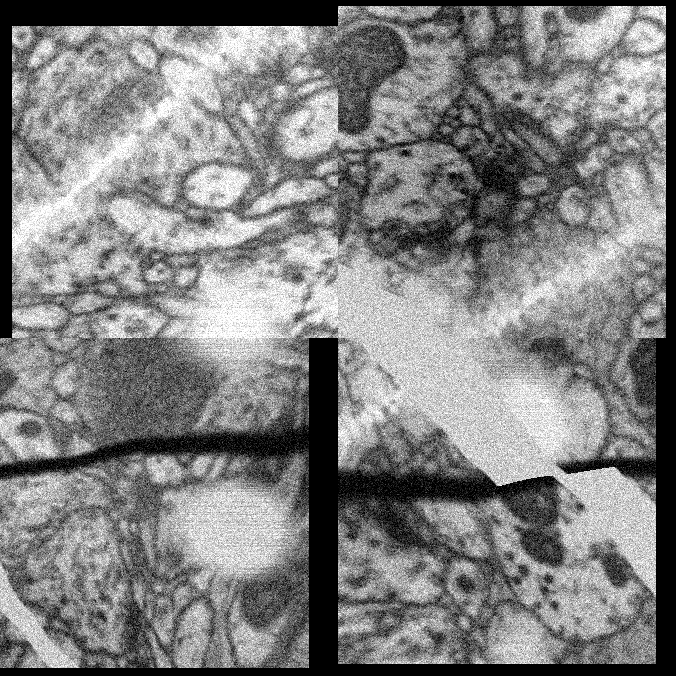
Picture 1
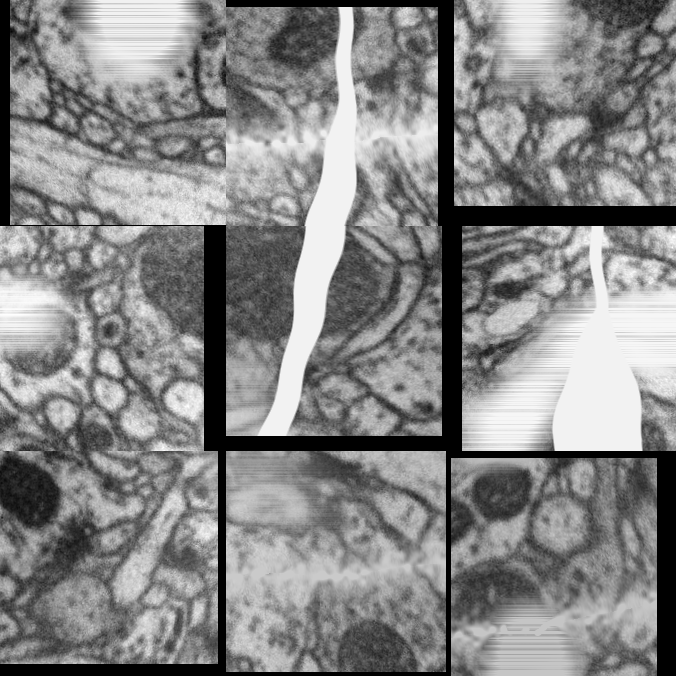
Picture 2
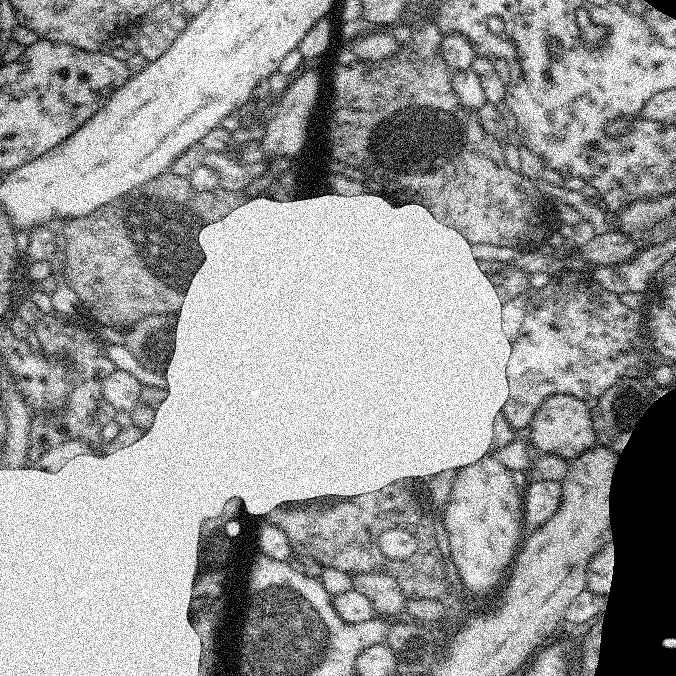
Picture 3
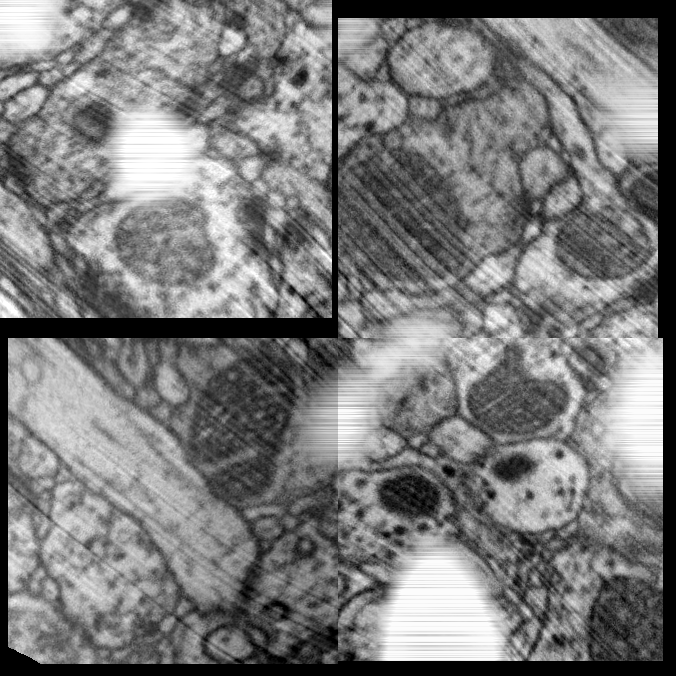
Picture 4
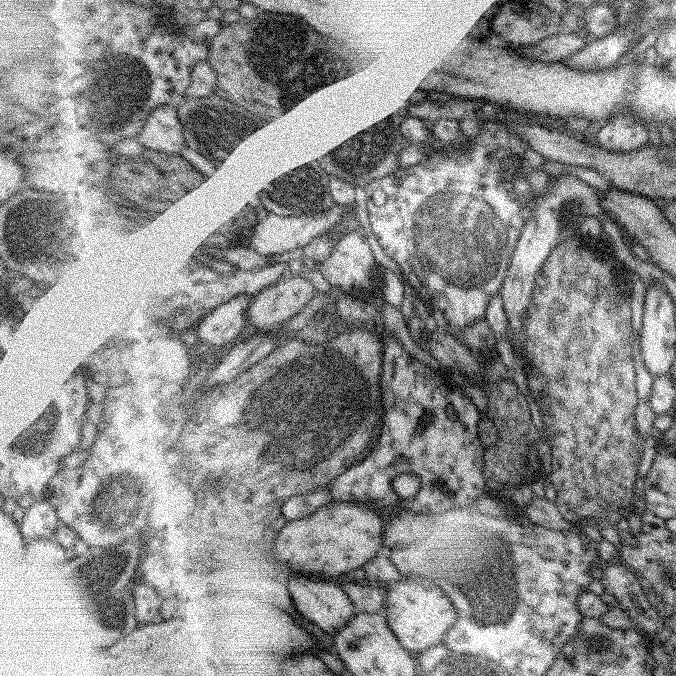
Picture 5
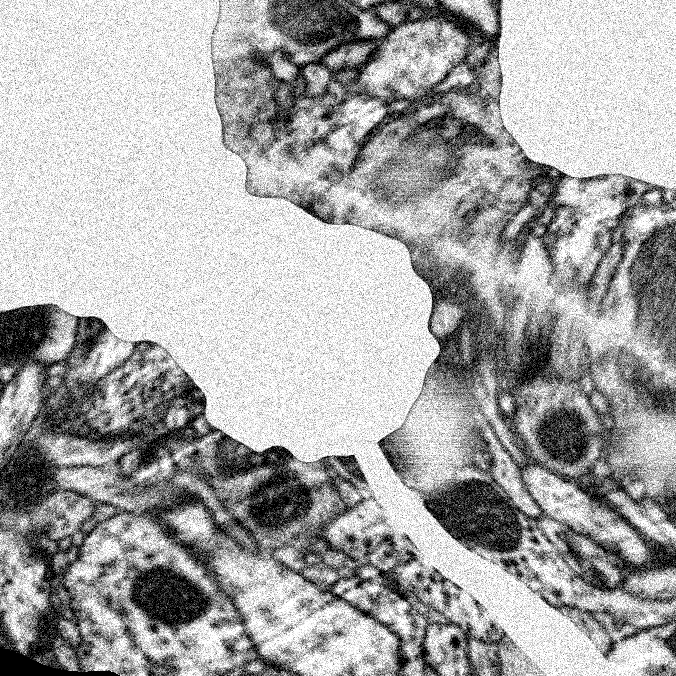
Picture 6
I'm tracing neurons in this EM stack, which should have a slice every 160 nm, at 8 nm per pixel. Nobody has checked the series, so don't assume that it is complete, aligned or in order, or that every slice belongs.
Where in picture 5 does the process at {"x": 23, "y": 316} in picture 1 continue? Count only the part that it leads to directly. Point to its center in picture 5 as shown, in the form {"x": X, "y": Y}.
{"x": 352, "y": 264}

